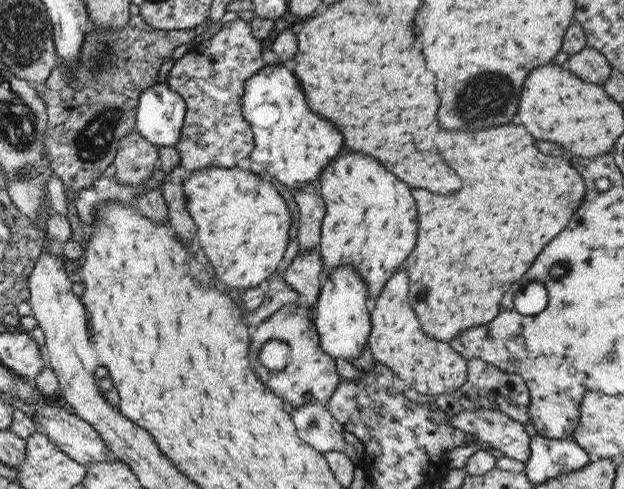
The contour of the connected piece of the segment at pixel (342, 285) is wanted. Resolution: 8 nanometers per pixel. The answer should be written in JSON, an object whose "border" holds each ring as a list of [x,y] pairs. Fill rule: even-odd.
{"border":[[[339,266],[328,270],[325,282],[319,290],[313,305],[313,324],[316,328],[321,350],[333,359],[357,358],[367,344],[370,330],[370,301],[367,297],[365,284],[359,274],[349,266]]]}

